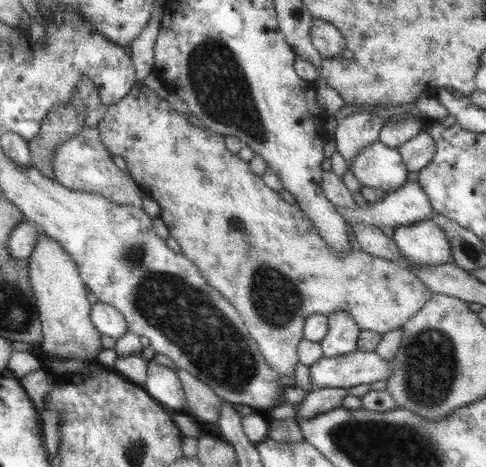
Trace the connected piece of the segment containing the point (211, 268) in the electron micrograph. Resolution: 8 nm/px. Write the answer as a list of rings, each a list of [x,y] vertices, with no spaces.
[[[137,80],[129,93],[119,100],[116,104],[108,106],[103,117],[98,121],[98,132],[100,140],[112,155],[121,155],[128,165],[128,171],[131,177],[143,187],[149,197],[153,197],[161,207],[160,218],[167,224],[170,236],[173,237],[181,246],[183,255],[187,255],[190,261],[201,271],[201,277],[214,289],[221,293],[233,308],[237,309],[242,320],[245,319],[245,327],[250,335],[261,348],[262,356],[273,366],[279,376],[295,376],[295,367],[298,361],[297,347],[299,342],[304,338],[304,326],[307,317],[311,315],[325,315],[329,317],[331,313],[345,311],[353,321],[359,325],[359,329],[373,331],[381,335],[392,331],[393,329],[402,328],[402,326],[414,317],[432,297],[432,292],[424,285],[423,282],[413,274],[410,269],[401,266],[399,263],[385,260],[376,256],[361,253],[359,250],[351,250],[349,254],[341,254],[341,251],[335,251],[325,244],[325,240],[320,236],[312,221],[302,212],[297,204],[291,204],[283,200],[279,192],[273,191],[265,185],[262,176],[252,172],[250,162],[243,161],[238,154],[231,153],[226,148],[224,136],[213,131],[203,130],[194,126],[187,120],[184,113],[177,111],[169,100],[159,97],[157,92],[149,88],[143,80]]]

